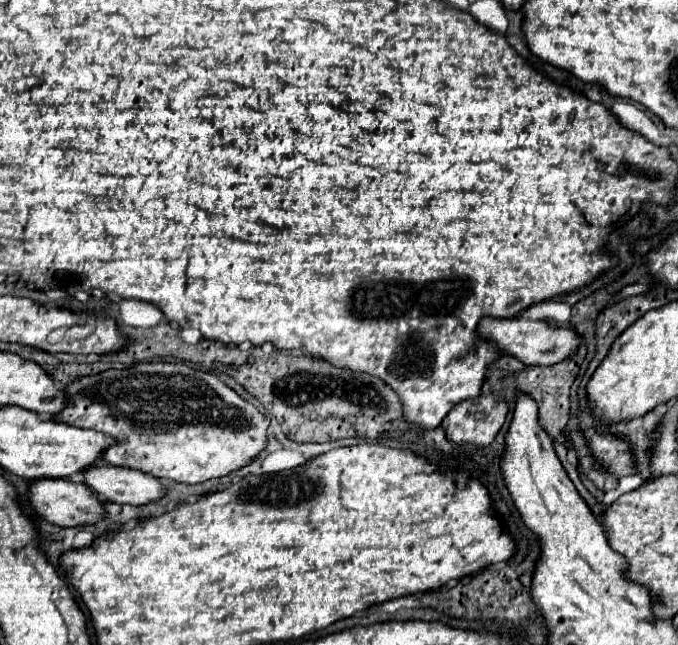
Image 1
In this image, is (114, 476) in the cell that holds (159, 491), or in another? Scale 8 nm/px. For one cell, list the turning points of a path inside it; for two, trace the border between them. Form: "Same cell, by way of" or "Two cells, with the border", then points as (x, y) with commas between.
Same cell, by way of (150, 486)

